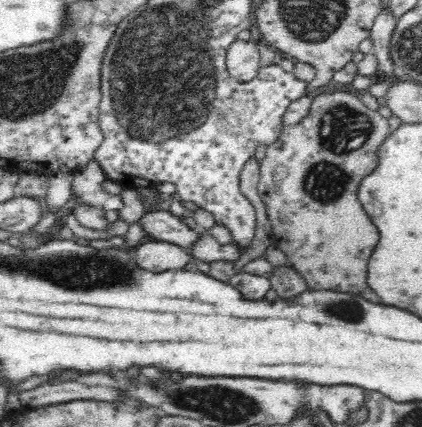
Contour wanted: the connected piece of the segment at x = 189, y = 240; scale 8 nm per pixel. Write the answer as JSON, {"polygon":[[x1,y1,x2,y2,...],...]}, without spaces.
{"polygon":[[153,211,145,213,138,221,146,236,155,241,167,241,182,247,190,248,201,238,201,230,189,228,181,217,171,211]]}

